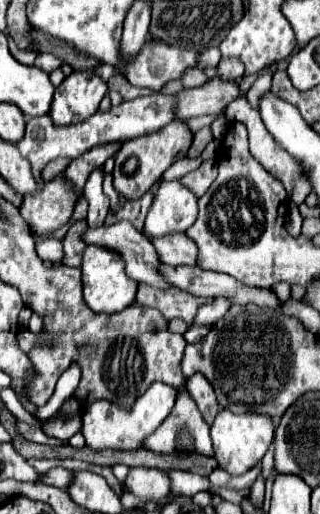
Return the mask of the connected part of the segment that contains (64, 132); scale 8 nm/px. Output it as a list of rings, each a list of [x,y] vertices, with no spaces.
[[[152,93],[144,97],[136,97],[132,101],[122,101],[118,107],[112,107],[110,111],[102,113],[98,111],[94,117],[76,123],[76,125],[66,125],[66,127],[54,127],[52,119],[48,115],[40,115],[34,119],[28,119],[24,137],[16,143],[20,155],[30,161],[32,165],[32,175],[42,189],[46,183],[42,179],[44,167],[56,159],[56,157],[68,157],[76,159],[82,153],[90,151],[92,147],[106,145],[106,143],[122,143],[128,139],[136,139],[148,133],[154,133],[168,123],[176,121],[176,107],[178,107],[178,95],[164,95],[164,93]]]

